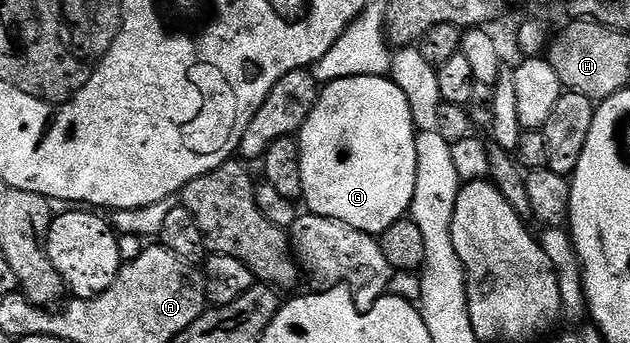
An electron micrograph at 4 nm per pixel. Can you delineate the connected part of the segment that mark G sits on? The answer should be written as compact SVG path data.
M370 75L369 77L345 77L326 84L319 92L317 105L313 105L313 113L305 121L305 125L299 130L299 152L301 153L301 181L303 182L303 199L308 203L310 214L321 217L333 217L337 221L345 221L345 225L353 225L353 229L361 229L373 236L380 236L389 225L404 218L411 210L413 201L413 189L417 185L417 138L413 113L409 109L409 101L405 101L405 93L391 78L386 75Z

